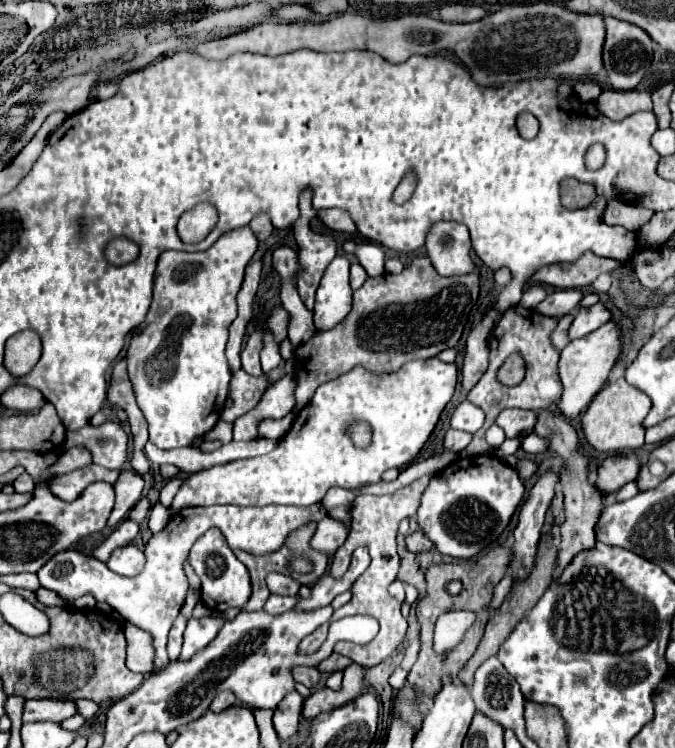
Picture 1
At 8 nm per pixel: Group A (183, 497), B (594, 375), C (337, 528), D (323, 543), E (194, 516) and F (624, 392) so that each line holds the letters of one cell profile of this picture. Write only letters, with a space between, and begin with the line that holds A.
A
B
C D
E
F

